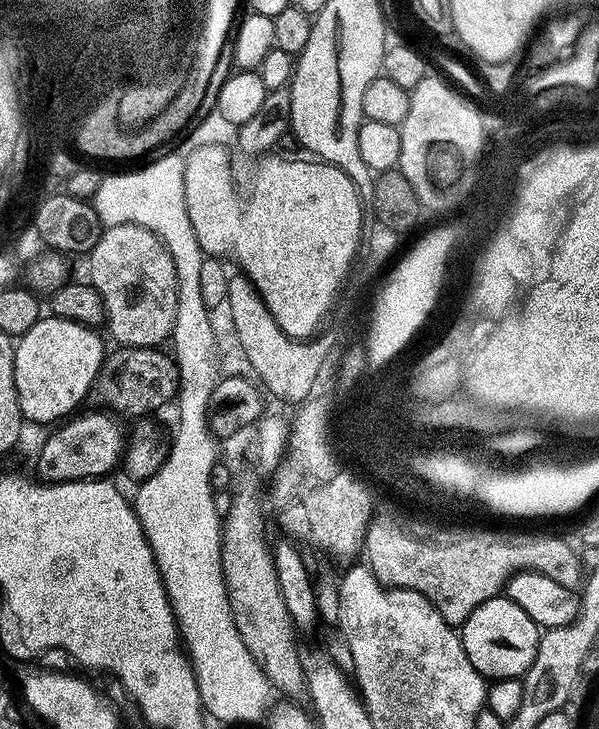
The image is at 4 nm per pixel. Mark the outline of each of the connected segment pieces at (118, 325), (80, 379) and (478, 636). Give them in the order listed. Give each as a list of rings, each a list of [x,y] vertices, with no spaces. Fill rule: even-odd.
[[[129,223],[105,227],[86,261],[87,279],[102,298],[106,328],[112,331],[117,345],[154,348],[171,337],[176,321],[176,267],[154,233]]]
[[[48,314],[37,324],[30,326],[26,335],[19,337],[18,343],[15,345],[14,382],[16,383],[16,397],[20,403],[20,415],[25,421],[33,420],[36,424],[55,425],[57,422],[71,417],[81,407],[79,404],[87,396],[89,399],[96,382],[96,375],[104,367],[106,355],[104,340],[96,332],[99,331],[95,327]]]
[[[504,594],[482,602],[482,606],[466,617],[459,633],[466,658],[470,658],[470,666],[474,666],[474,670],[492,682],[522,678],[534,662],[542,635],[539,625],[522,610],[522,606]]]

